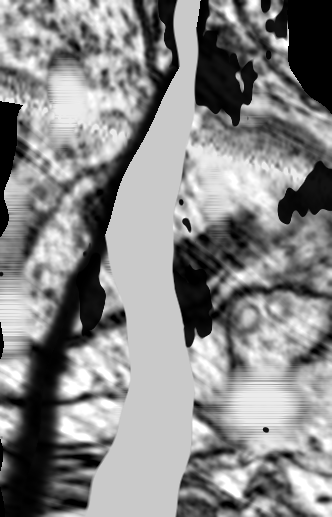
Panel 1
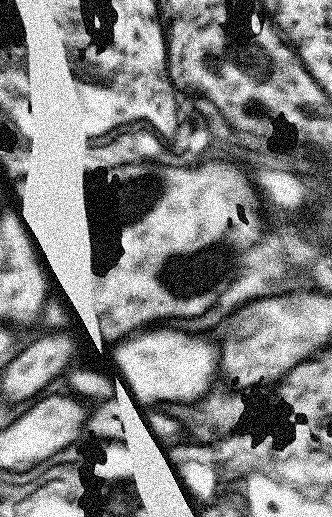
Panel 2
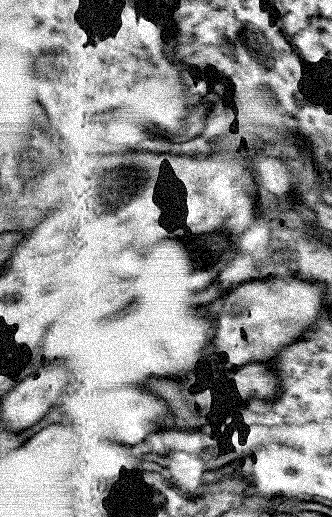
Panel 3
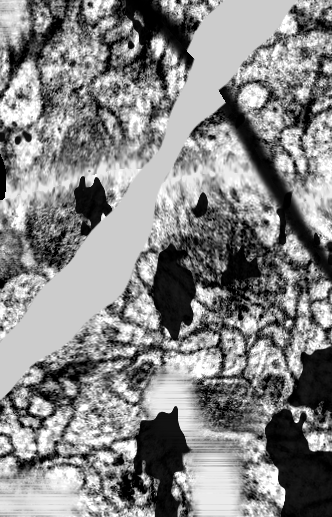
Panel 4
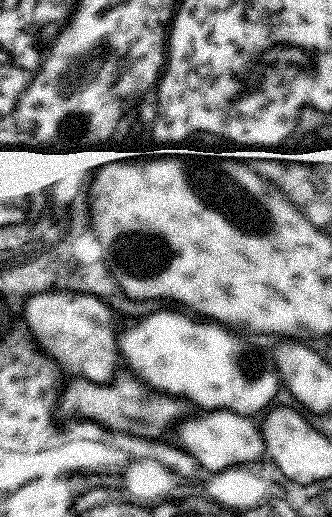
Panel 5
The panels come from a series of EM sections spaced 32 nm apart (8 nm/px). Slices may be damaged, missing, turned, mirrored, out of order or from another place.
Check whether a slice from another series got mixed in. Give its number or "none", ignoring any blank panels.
4

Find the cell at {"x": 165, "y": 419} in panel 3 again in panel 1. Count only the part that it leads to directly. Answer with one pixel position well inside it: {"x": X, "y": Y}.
{"x": 102, "y": 418}

